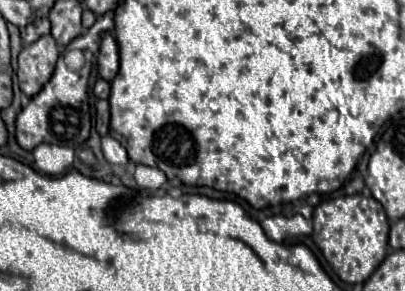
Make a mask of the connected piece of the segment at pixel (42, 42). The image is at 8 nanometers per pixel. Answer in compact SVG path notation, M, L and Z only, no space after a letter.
M51 35L39 37L35 43L23 47L23 51L19 53L17 77L21 91L29 99L35 97L43 89L43 85L51 79L57 57L59 57L59 47Z

